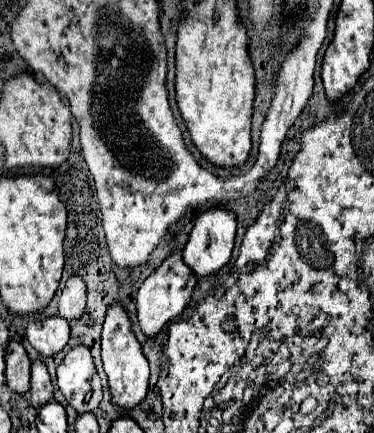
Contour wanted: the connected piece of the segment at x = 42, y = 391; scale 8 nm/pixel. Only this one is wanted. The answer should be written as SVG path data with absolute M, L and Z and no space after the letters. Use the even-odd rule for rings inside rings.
M42 362L32 364L32 378L30 378L30 402L34 408L48 404L52 400L52 382L46 366Z

